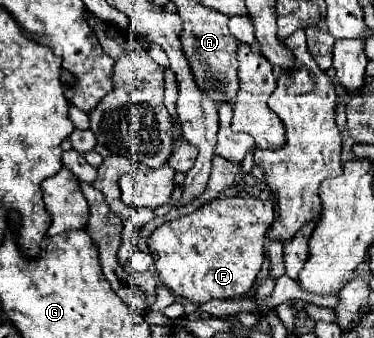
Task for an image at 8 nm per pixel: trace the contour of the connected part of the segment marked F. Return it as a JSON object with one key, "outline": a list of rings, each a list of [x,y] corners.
{"outline":[[[218,197],[194,213],[180,217],[178,221],[160,225],[148,239],[148,247],[156,257],[158,279],[174,293],[192,303],[204,303],[210,299],[240,299],[248,293],[256,281],[264,263],[264,239],[274,221],[272,201],[254,197]]]}

